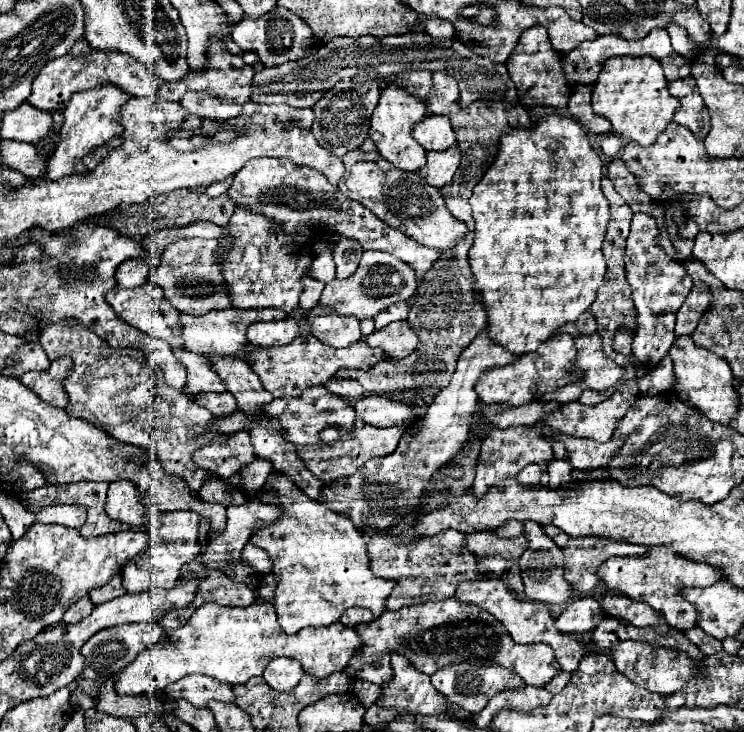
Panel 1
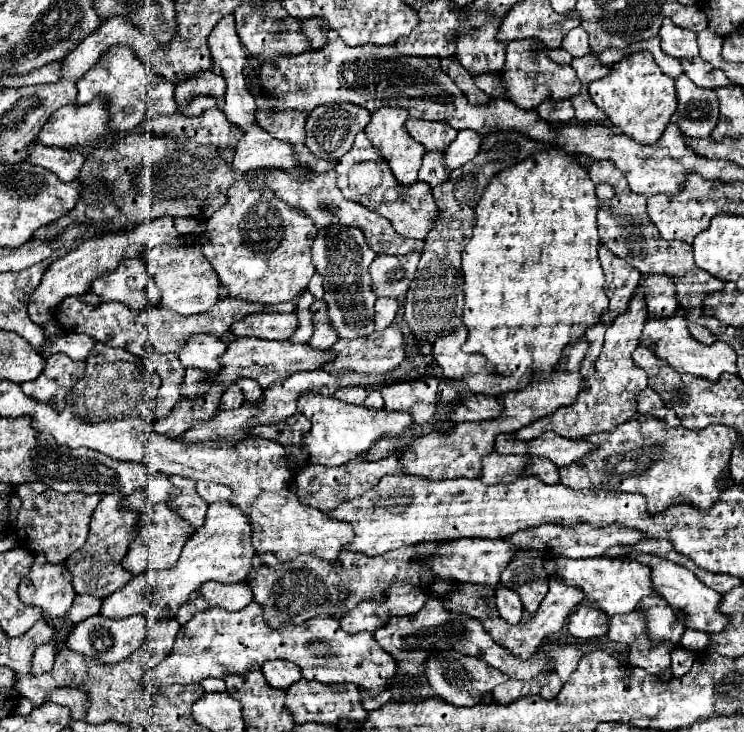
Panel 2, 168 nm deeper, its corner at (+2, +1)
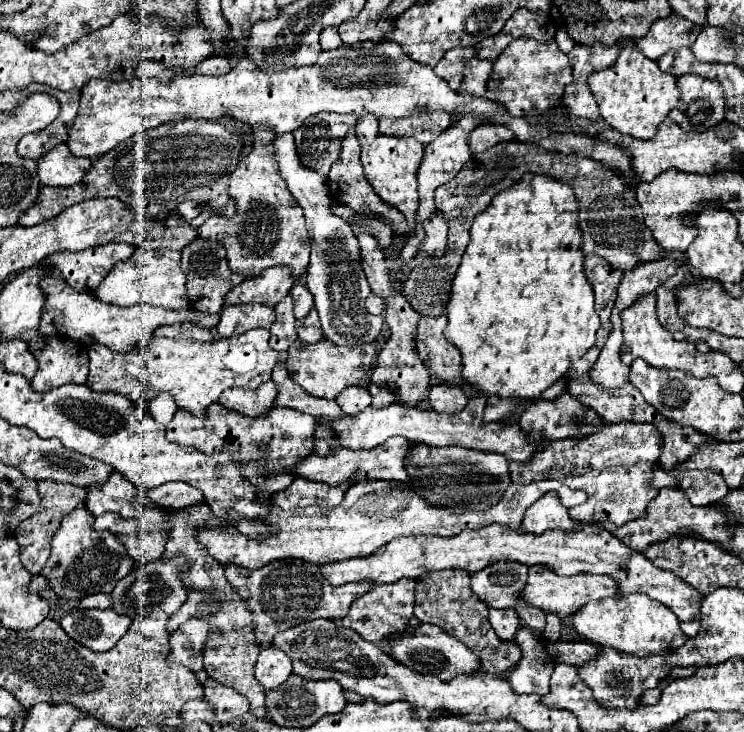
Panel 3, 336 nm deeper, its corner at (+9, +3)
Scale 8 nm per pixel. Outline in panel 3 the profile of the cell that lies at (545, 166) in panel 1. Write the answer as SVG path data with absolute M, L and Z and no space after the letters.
M527 173L519 185L513 185L513 189L507 189L491 201L489 209L485 209L479 217L475 217L471 225L471 241L467 245L467 251L463 255L463 261L457 269L457 275L451 285L451 299L447 303L447 327L445 337L451 345L455 345L461 351L461 377L465 383L481 391L485 397L497 395L497 397L511 397L511 399L523 399L523 401L537 401L541 399L541 393L551 387L555 381L567 375L571 365L579 361L587 349L595 345L595 333L599 329L599 315L593 307L593 293L591 285L587 285L583 277L583 253L581 253L581 233L577 227L577 201L571 189L563 185L561 181L551 181L549 177Z

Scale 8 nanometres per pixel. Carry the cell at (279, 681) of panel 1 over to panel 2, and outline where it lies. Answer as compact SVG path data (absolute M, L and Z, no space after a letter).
M276 659L276 661L266 661L262 665L262 673L268 681L270 687L274 689L288 689L292 683L302 679L300 667L296 663L284 661L284 659Z

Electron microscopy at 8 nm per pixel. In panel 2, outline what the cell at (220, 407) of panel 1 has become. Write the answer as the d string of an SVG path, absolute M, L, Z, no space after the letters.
M228 387L228 389L222 393L220 409L238 409L242 403L244 403L244 397L242 397L240 387Z

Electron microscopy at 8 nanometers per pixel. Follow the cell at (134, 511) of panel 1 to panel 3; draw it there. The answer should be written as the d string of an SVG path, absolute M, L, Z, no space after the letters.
M85 507L73 509L67 517L63 517L59 531L51 543L51 555L41 571L41 575L49 581L51 591L59 599L77 601L79 597L87 597L93 593L111 593L115 585L133 571L133 559L129 557L125 545L107 531L91 529L93 515Z

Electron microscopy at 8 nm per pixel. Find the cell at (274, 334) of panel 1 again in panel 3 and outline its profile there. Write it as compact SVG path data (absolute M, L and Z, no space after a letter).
M237 303L237 305L223 307L217 331L223 339L227 339L257 327L271 329L273 323L275 323L273 307L261 303Z

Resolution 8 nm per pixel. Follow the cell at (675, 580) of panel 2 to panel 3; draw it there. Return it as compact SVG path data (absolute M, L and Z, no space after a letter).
M489 525L479 531L463 531L455 537L399 537L383 549L377 549L371 557L359 557L351 561L341 561L339 565L323 565L319 567L321 575L327 577L329 585L345 585L345 583L361 583L373 581L375 585L395 583L401 577L417 579L425 571L439 569L463 569L467 573L477 573L495 561L519 561L523 565L545 565L557 575L579 575L579 573L599 573L609 575L619 585L619 595L629 593L645 593L649 599L663 603L669 607L679 621L691 621L699 617L701 609L701 593L695 593L691 585L679 581L673 573L663 569L655 569L643 553L635 553L623 541L619 541L611 531L599 525L581 525L573 531L551 529L541 535L525 533L521 529L509 529L503 525Z

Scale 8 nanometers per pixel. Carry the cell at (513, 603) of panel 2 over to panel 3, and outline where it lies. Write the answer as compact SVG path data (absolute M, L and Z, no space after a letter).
M491 609L489 621L495 633L501 637L501 641L511 641L519 627L519 615L515 613L515 609Z

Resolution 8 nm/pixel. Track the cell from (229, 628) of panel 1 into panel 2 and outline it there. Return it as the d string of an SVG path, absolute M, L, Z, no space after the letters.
M252 601L240 611L226 611L222 607L210 607L196 613L186 625L180 627L172 651L146 673L146 685L162 687L170 683L190 685L202 679L226 675L246 675L252 665L262 665L268 659L286 659L298 663L302 677L306 681L318 683L354 683L372 693L380 693L396 671L392 655L386 655L378 647L376 639L368 631L350 635L340 629L338 619L330 615L318 615L300 625L284 625L272 629L264 621L264 609L260 603Z

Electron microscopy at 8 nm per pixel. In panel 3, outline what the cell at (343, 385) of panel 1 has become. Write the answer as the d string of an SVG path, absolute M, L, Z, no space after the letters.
M347 387L343 389L343 393L339 393L335 401L343 409L343 413L357 415L371 405L371 395L365 387Z

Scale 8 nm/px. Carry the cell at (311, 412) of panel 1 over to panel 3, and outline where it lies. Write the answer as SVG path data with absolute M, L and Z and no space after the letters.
M471 397L467 407L461 413L435 413L435 411L423 411L417 407L409 407L403 403L395 403L383 409L367 407L359 417L339 417L335 421L331 419L319 419L315 425L315 451L327 453L327 449L335 445L343 445L349 449L371 449L375 445L381 445L389 437L401 435L409 441L419 441L431 447L447 447L447 445L459 445L467 449L479 449L485 453L501 453L507 457L507 461L529 461L535 449L531 449L531 441L523 437L523 431L517 423L481 423L481 397Z

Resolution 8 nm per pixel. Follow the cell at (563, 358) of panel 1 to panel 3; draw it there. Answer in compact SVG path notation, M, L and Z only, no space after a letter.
M445 315L439 317L421 317L417 329L417 353L427 367L427 371L445 381L445 383L459 383L461 377L461 354L459 349L443 339L447 319Z

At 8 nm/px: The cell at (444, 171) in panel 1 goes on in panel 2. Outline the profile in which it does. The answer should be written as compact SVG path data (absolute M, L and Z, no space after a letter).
M470 129L460 131L458 137L454 139L454 143L450 143L450 147L444 151L446 171L450 173L450 171L458 169L462 163L468 163L476 155L478 143L480 143L480 135L476 135L474 131L470 131Z

